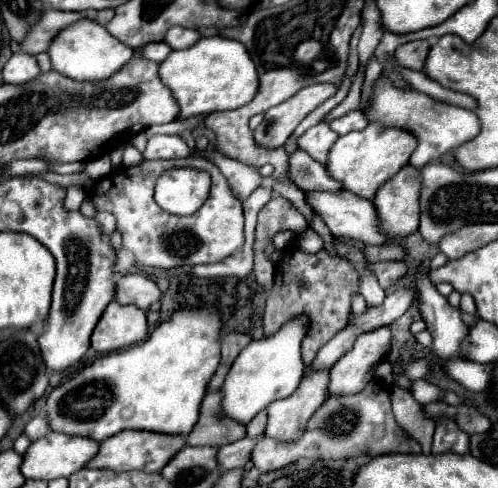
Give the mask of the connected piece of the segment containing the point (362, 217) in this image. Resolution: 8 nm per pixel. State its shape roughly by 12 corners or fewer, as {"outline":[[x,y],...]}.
{"outline":[[305,192],[333,236],[379,246],[371,200]]}

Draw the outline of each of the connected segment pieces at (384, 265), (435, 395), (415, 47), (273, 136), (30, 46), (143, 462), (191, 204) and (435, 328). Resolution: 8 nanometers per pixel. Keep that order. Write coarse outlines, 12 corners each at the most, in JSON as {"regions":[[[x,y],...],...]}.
{"regions":[[[375,262],[375,274],[383,288],[407,274],[403,262]],[[417,380],[411,394],[419,404],[439,402],[443,388]],[[429,40],[401,44],[395,60],[405,68],[421,70]],[[333,84],[301,88],[267,110],[253,138],[279,148],[299,122],[337,92]],[[43,10],[19,42],[27,54],[47,52],[55,34],[79,12]],[[119,432],[87,468],[161,472],[187,436]],[[203,170],[163,172],[155,202],[195,214],[209,194]],[[417,272],[421,318],[433,336],[433,356],[459,356],[469,330],[459,310]]]}

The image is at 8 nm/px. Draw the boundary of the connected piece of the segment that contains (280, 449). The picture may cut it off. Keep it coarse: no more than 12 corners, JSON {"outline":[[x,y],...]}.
{"outline":[[387,386],[329,396],[299,440],[261,440],[261,472],[299,458],[421,452],[393,418]]}

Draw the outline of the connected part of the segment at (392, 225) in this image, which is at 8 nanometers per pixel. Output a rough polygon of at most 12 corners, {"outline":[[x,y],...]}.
{"outline":[[403,166],[373,206],[401,240],[419,226],[419,170]]}

